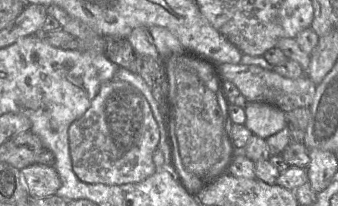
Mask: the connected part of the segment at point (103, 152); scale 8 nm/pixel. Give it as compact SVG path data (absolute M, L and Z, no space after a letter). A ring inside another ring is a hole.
M128 82L103 83L89 109L70 125L68 137L72 168L82 182L137 183L157 171L153 154L159 144L159 128L145 96Z

